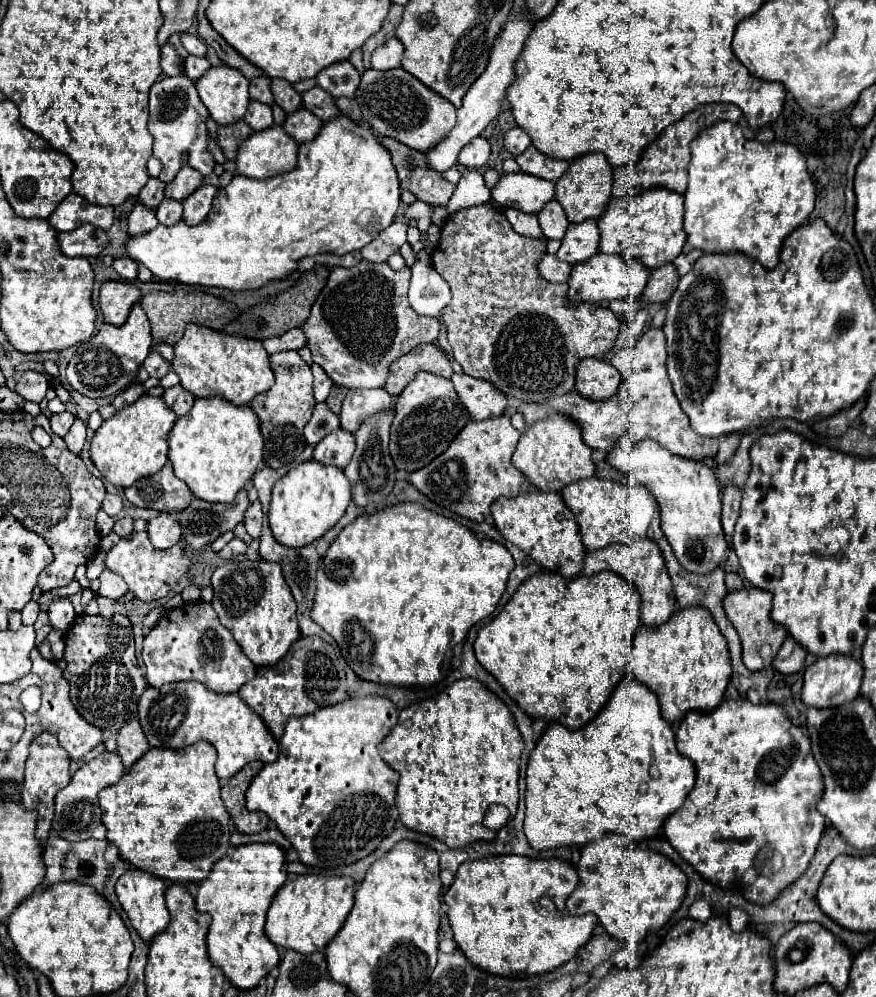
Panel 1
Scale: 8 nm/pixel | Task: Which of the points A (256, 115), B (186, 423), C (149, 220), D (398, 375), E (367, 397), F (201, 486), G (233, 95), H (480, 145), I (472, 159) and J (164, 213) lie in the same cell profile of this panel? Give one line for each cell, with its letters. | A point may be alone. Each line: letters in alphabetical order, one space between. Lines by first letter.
A
B F
C
D
E
G
H I
J

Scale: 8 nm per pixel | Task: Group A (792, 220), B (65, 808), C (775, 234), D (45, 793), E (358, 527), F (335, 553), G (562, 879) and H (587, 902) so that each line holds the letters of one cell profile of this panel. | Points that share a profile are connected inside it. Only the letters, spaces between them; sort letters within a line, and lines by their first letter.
A C
B
D
E F
G
H

